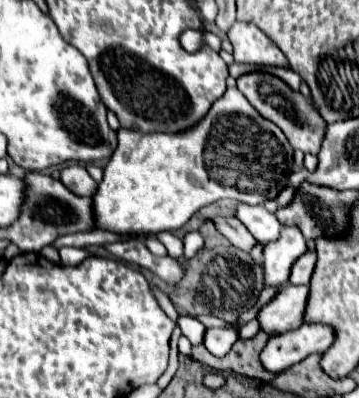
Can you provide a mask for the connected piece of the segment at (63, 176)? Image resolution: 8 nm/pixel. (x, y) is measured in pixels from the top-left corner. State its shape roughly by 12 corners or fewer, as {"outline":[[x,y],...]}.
{"outline":[[84,165],[60,171],[60,181],[76,195],[90,197],[96,181]]}

